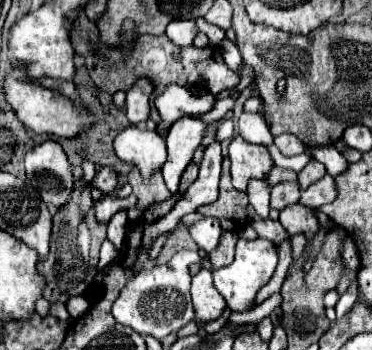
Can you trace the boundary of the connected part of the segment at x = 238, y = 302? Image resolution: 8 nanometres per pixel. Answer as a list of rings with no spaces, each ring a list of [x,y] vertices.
[[[257,238],[257,240],[239,240],[237,242],[237,252],[235,252],[235,260],[213,272],[213,280],[215,280],[215,288],[223,294],[227,306],[231,312],[245,312],[251,310],[255,306],[255,296],[257,292],[271,280],[271,274],[277,266],[277,246],[265,238]]]

